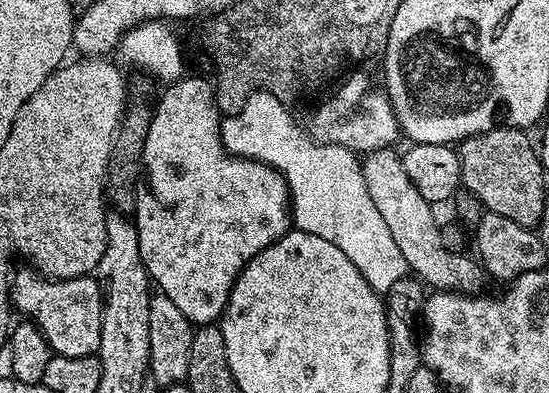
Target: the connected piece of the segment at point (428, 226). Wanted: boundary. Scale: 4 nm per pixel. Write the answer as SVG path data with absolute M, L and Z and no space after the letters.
M395 149L371 150L363 155L362 165L364 179L366 180L366 192L370 192L370 200L374 200L374 208L386 220L390 227L390 236L394 236L394 244L406 256L406 264L409 271L425 287L433 291L451 290L461 294L475 294L486 279L486 271L475 257L467 258L467 253L450 252L442 246L440 235L441 223L436 222L436 214L433 203L427 202L414 188L410 176L406 176L403 157L395 154Z

